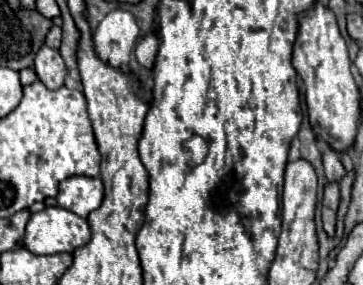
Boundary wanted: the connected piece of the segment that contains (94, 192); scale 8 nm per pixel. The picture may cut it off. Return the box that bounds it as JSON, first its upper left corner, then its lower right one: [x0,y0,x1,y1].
[56,176,104,218]

